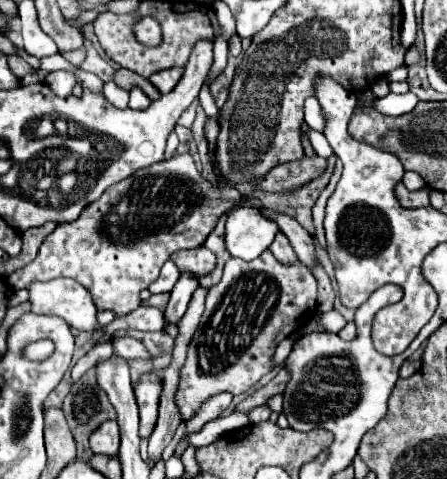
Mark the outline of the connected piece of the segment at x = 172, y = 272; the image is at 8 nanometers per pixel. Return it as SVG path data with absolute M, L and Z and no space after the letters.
M168 259L168 261L164 263L164 267L162 267L162 271L160 271L160 277L156 279L156 283L154 283L154 285L150 285L148 289L150 289L152 293L170 291L170 289L174 287L174 283L176 283L176 279L178 279L178 275L180 275L178 267L174 267L174 261L172 261L172 259Z

